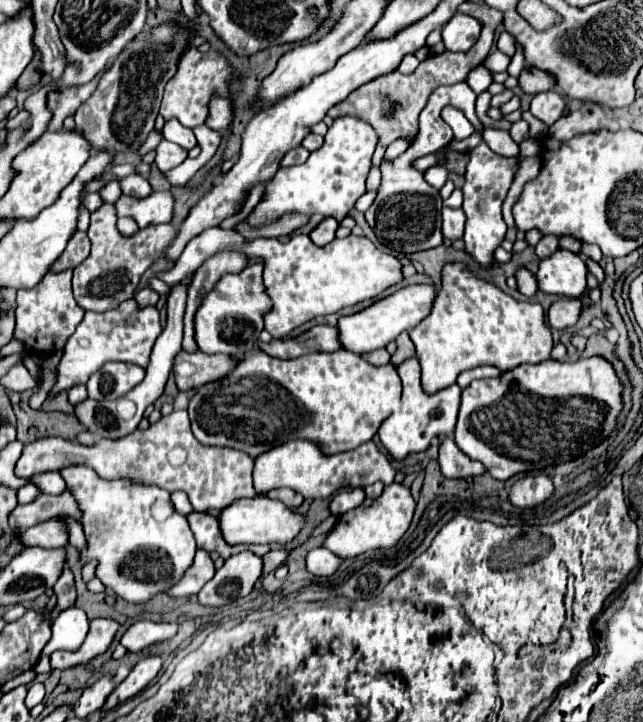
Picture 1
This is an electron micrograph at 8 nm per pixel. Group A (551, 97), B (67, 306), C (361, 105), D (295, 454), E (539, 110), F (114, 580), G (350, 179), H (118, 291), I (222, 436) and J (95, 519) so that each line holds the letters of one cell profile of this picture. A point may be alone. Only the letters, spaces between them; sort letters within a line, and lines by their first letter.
A E
B
C
D
F J
G
H
I

